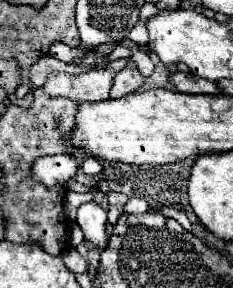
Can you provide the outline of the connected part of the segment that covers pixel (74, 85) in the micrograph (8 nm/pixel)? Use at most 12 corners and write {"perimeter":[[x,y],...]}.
{"perimeter":[[127,60],[79,76],[53,72],[49,96],[77,102],[107,100]]}

